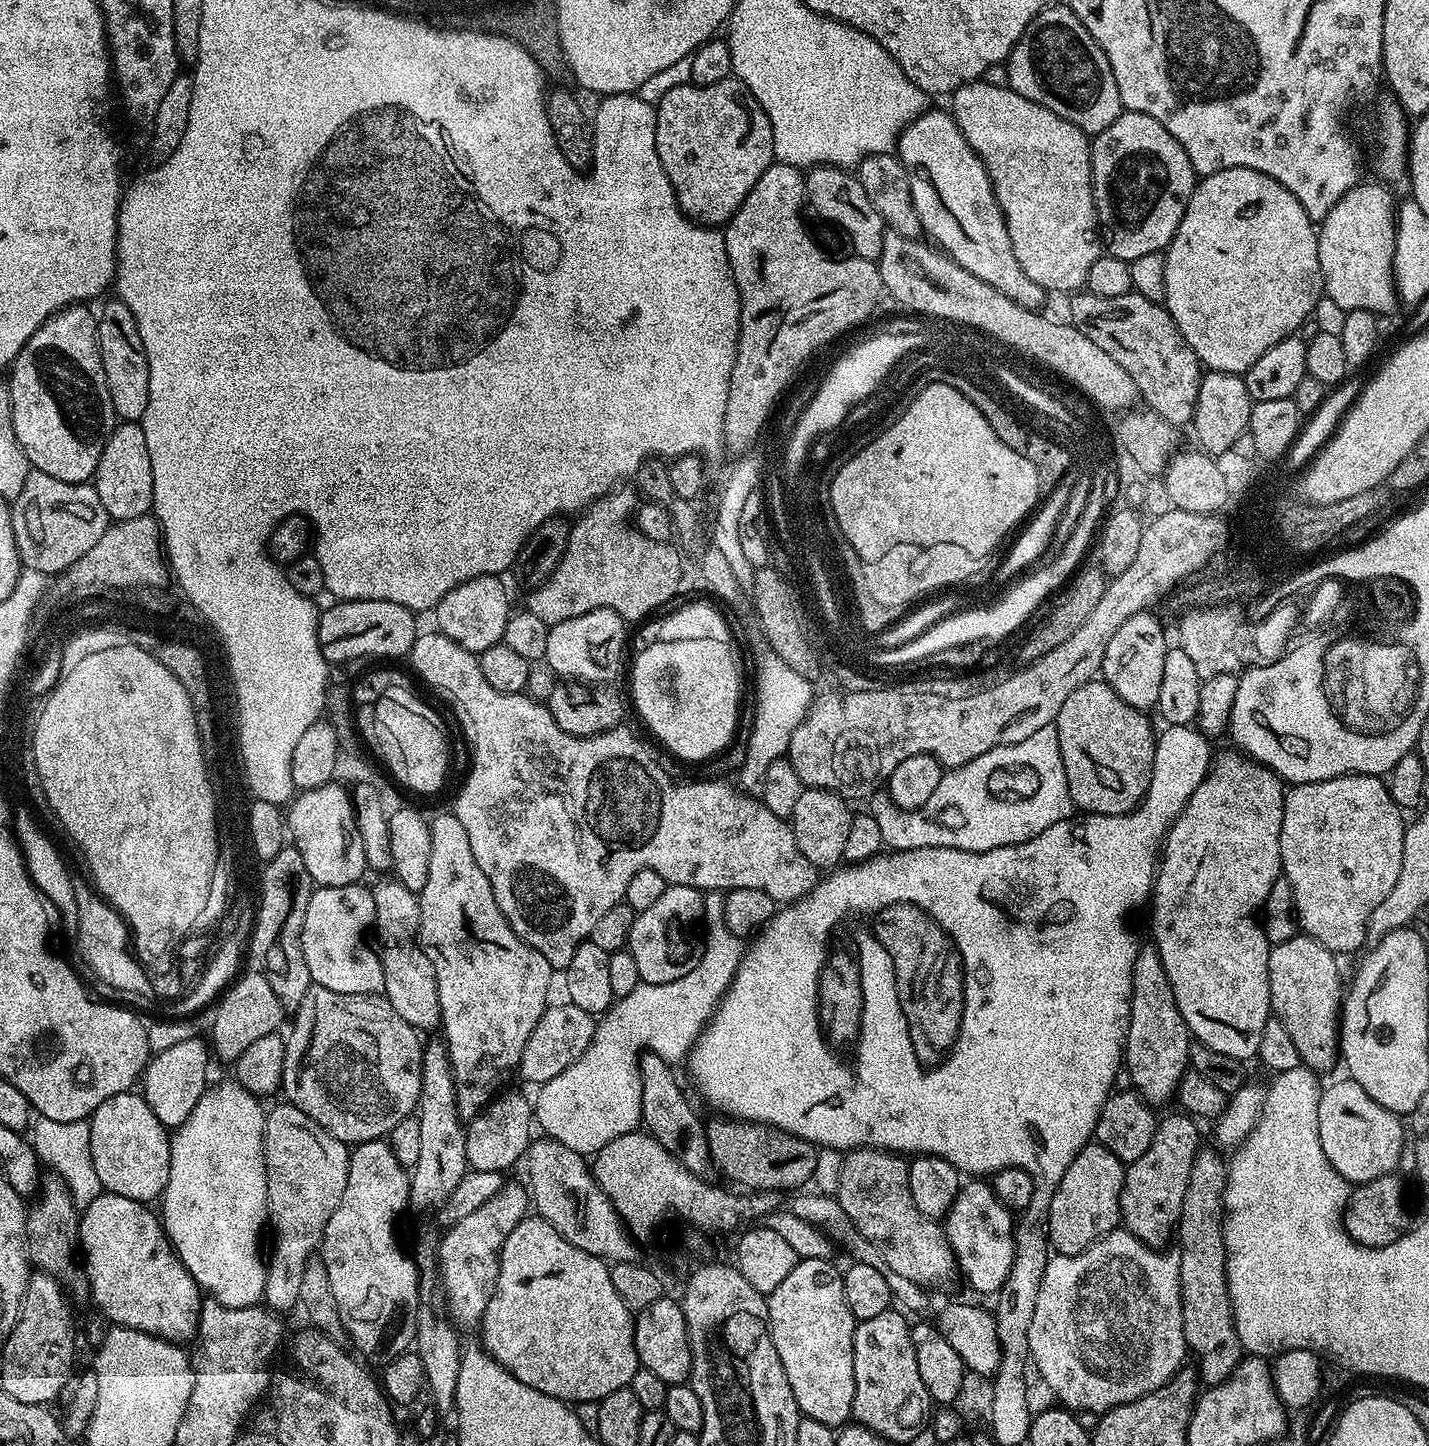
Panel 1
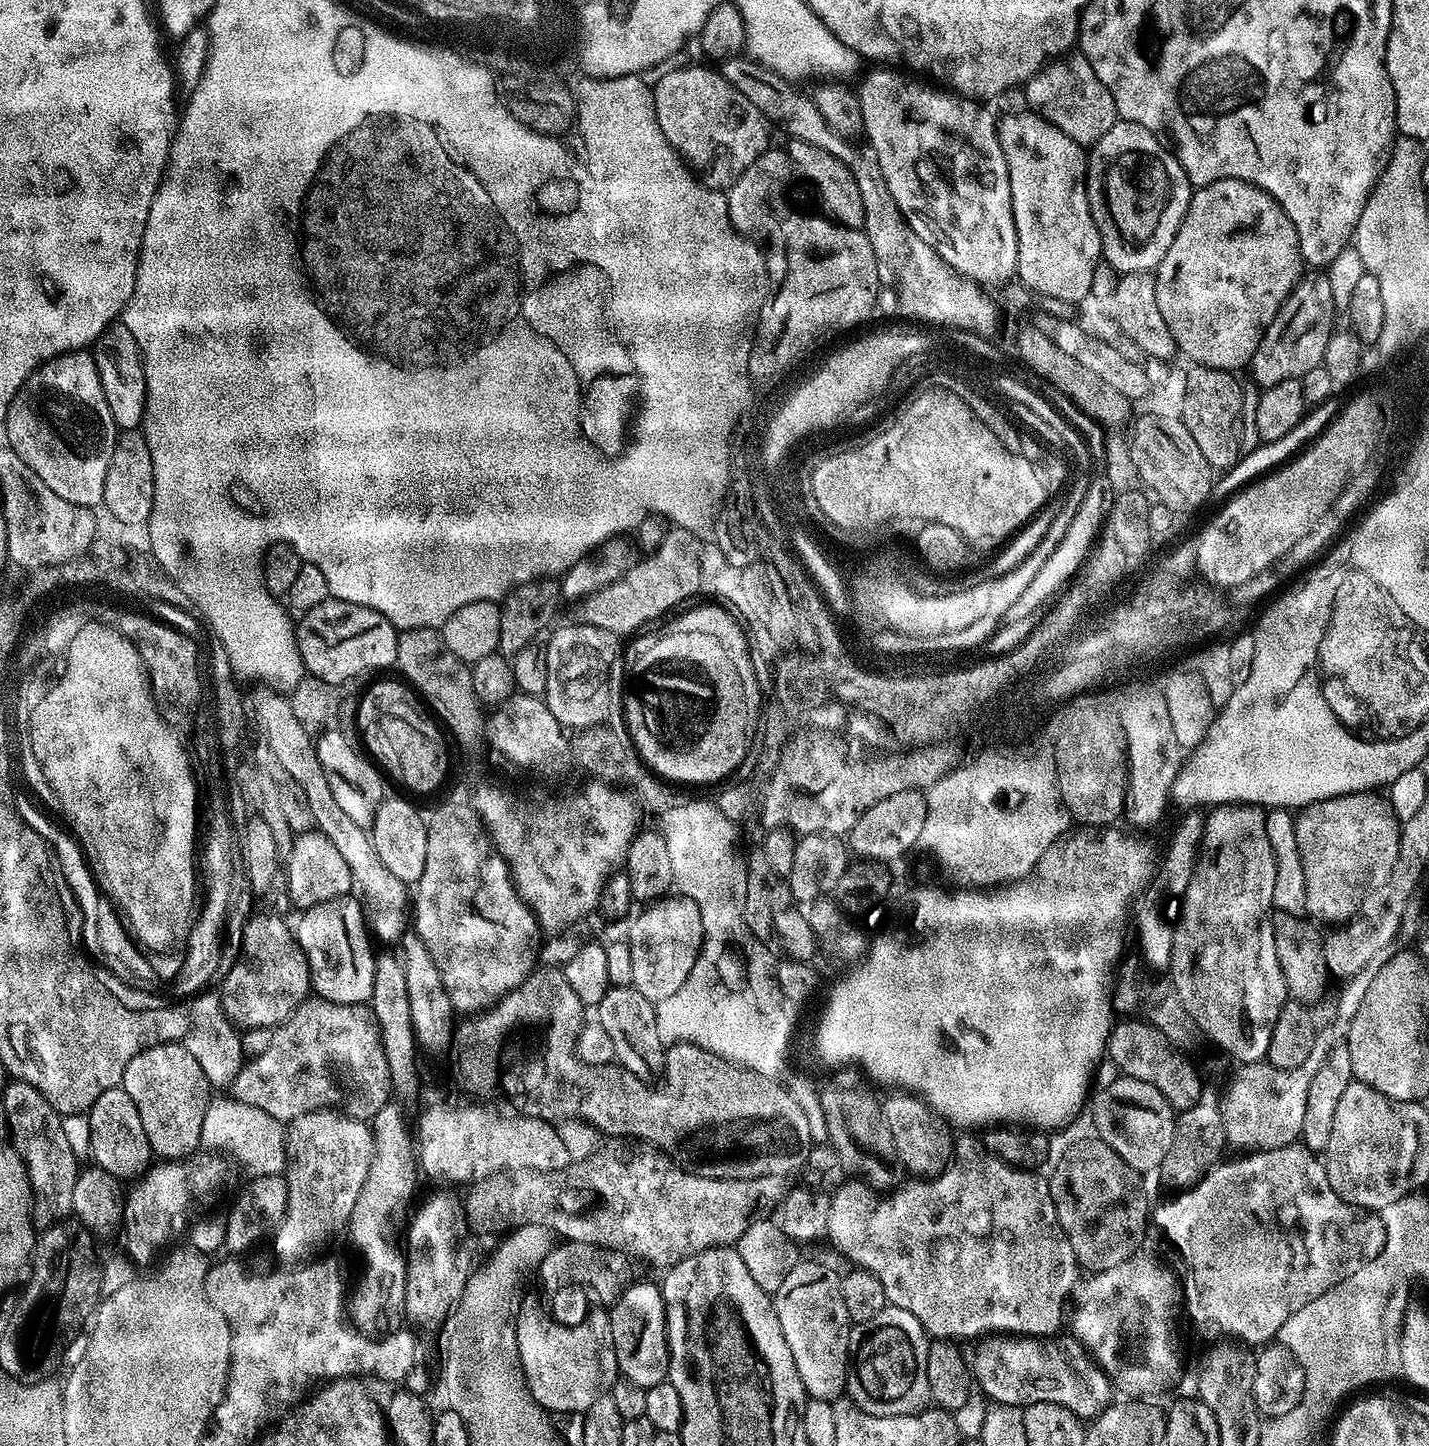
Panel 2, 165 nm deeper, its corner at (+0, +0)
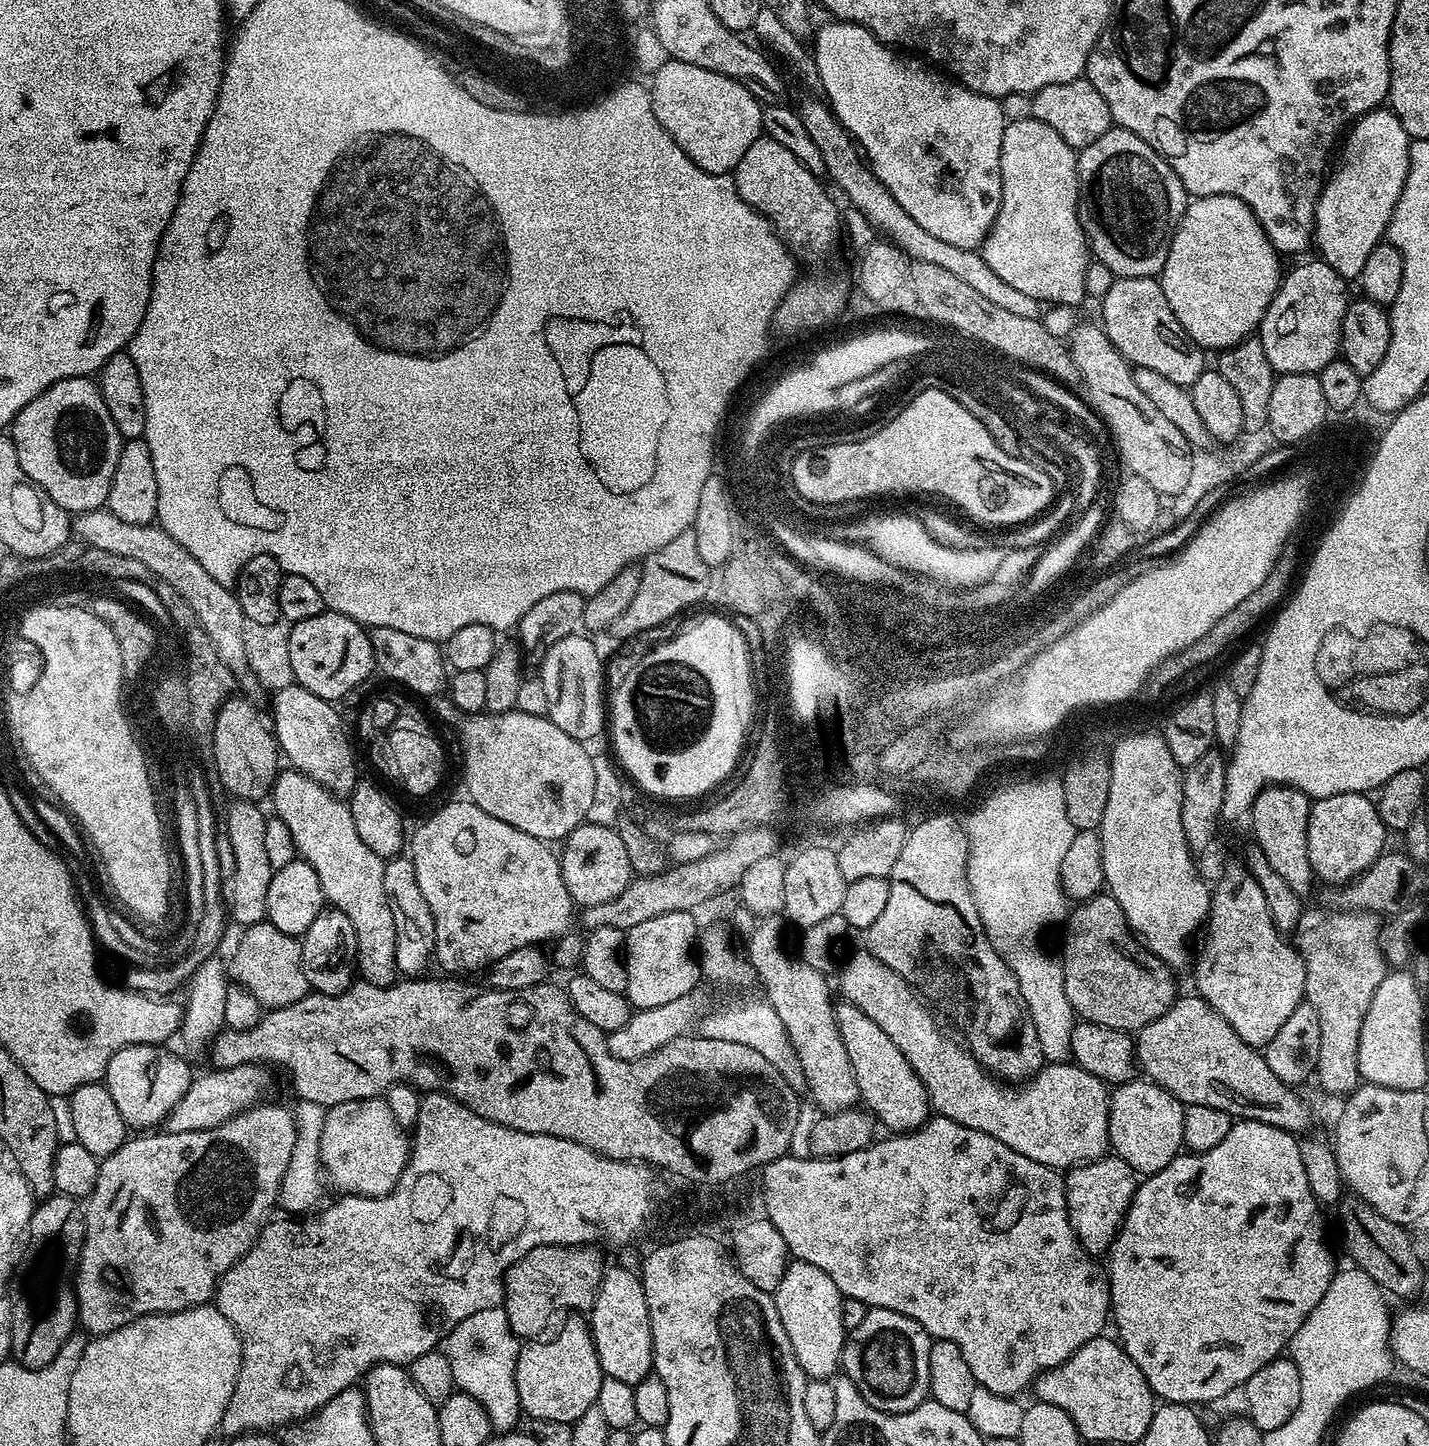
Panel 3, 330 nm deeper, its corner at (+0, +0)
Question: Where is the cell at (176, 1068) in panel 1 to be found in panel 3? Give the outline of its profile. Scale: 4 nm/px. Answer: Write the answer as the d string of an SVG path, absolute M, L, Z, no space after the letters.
M139 1044L126 1046L118 1050L114 1058L110 1058L103 1083L129 1129L146 1130L148 1126L157 1125L168 1116L170 1110L178 1104L178 1098L182 1098L192 1085L194 1072L188 1069L182 1057L168 1050L159 1044Z

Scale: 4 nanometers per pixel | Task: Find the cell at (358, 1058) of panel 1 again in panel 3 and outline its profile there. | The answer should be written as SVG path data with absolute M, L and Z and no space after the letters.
M243 1064L233 1068L211 1070L205 1076L197 1075L178 1104L162 1120L163 1131L170 1134L186 1134L218 1126L239 1112L253 1107L265 1099L268 1092L268 1076L263 1067Z

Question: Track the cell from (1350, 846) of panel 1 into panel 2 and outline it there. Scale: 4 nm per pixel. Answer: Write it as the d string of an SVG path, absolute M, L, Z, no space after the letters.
M1351 792L1299 809L1295 817L1296 842L1302 860L1302 874L1306 876L1307 915L1321 925L1340 926L1360 911L1364 897L1371 889L1382 886L1398 858L1401 821L1396 819L1394 810L1383 795L1371 792Z

